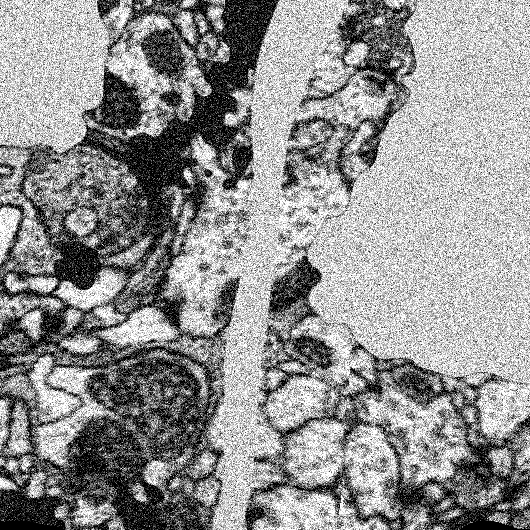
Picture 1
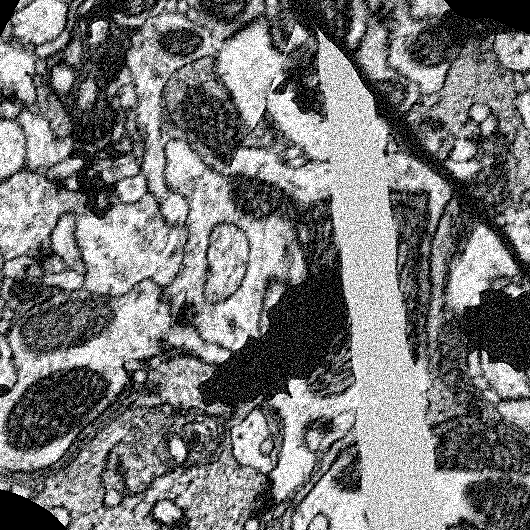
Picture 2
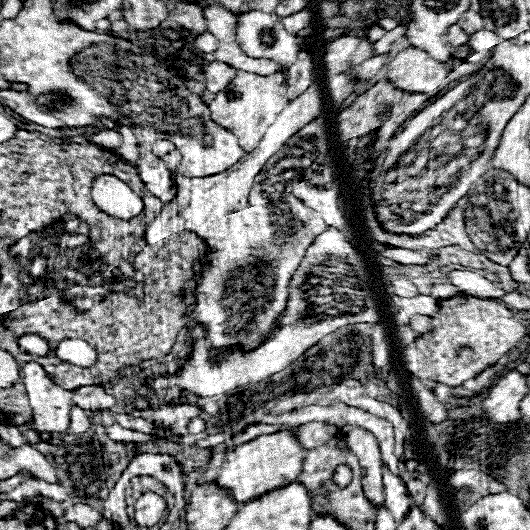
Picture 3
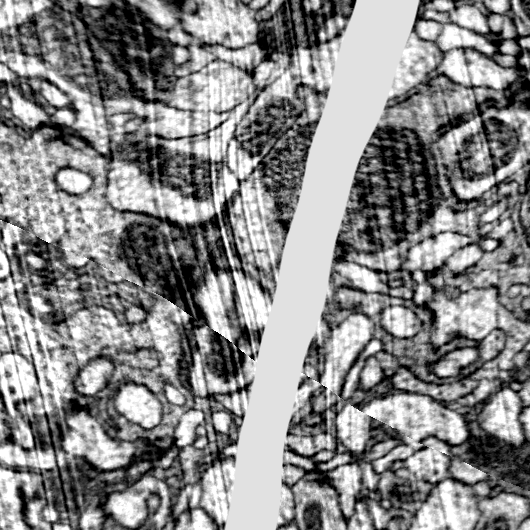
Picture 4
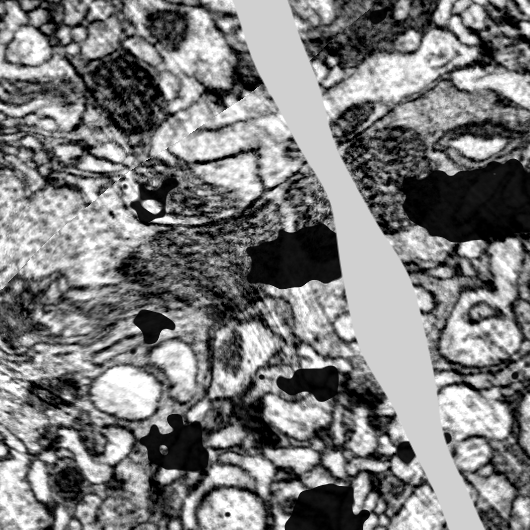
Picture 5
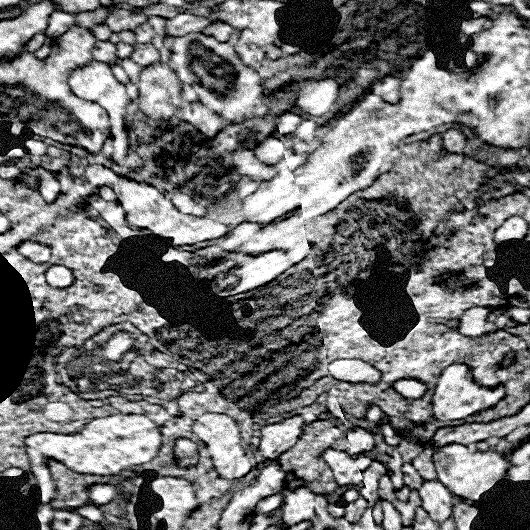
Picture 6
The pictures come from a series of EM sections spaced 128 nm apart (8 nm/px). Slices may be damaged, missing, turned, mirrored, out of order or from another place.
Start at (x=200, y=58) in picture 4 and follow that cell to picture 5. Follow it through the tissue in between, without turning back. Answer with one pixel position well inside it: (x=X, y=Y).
(x=189, y=91)

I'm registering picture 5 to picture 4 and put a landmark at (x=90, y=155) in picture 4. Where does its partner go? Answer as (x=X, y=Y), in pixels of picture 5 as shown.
(x=80, y=200)

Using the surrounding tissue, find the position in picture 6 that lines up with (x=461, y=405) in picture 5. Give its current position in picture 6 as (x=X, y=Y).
(x=452, y=453)

